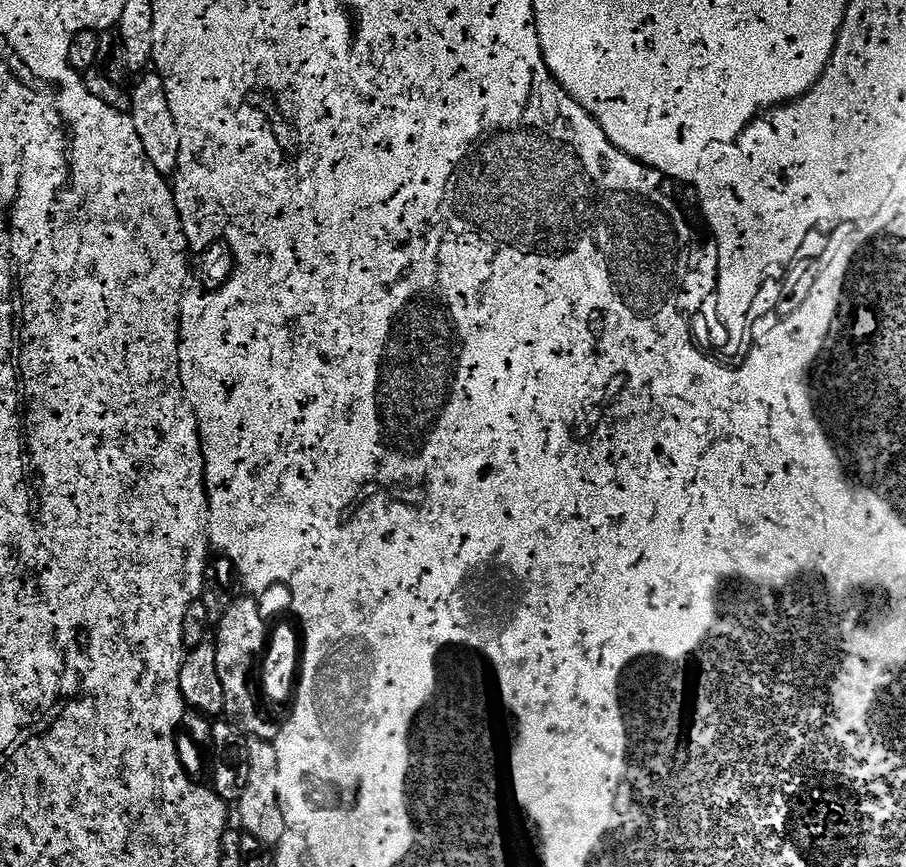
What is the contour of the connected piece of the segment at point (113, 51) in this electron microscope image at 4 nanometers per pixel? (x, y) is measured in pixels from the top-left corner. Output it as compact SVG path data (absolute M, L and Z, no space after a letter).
M124 18L112 20L102 30L98 42L81 42L78 50L70 54L72 64L80 80L88 86L88 90L110 106L118 106L126 118L137 118L136 96L144 81L156 79L162 87L165 79L160 70L160 63L154 55L154 24L148 24L148 56L144 60L132 60L132 52L128 52L128 36L124 36Z

